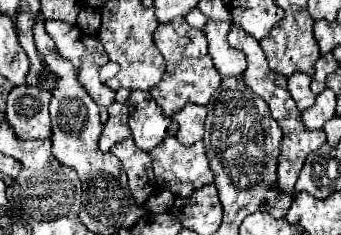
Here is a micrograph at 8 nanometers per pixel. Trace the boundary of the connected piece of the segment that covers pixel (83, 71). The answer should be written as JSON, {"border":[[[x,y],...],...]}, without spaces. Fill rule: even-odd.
{"border":[[[45,21],[45,31],[47,35],[55,41],[57,51],[63,59],[73,61],[77,73],[79,73],[79,81],[81,85],[91,93],[93,101],[99,105],[99,113],[101,113],[101,123],[107,121],[107,107],[115,101],[115,91],[111,91],[107,85],[103,85],[99,81],[99,69],[101,65],[105,65],[109,61],[107,51],[103,51],[103,43],[99,43],[97,37],[89,37],[85,35],[77,25],[69,25],[69,23],[59,23],[59,21]]]}

